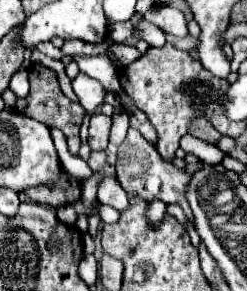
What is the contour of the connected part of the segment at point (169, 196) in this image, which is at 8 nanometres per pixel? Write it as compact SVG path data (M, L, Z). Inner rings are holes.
M128 129L128 135L124 139L124 143L118 149L118 161L116 161L116 179L120 181L122 189L126 191L128 197L132 195L140 195L140 199L144 201L152 201L152 199L160 199L166 203L178 203L184 209L184 215L190 223L194 223L194 215L192 209L188 205L186 199L186 189L188 189L188 181L192 179L190 173L174 167L172 163L164 161L158 151L154 149L154 145L150 145L136 129Z

